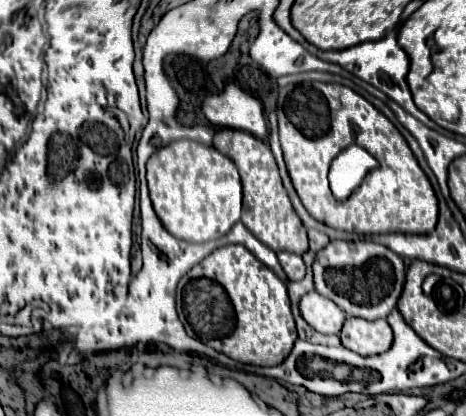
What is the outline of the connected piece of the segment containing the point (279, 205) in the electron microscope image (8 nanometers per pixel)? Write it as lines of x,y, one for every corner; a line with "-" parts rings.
217,129
213,145
217,151
227,155
239,169
241,181
243,181
243,217
241,221
245,227
257,235
267,247
273,251
291,251
303,255
307,245
307,229
303,227
299,215
293,211
293,205
289,201
289,195
281,183
281,175
275,163
275,157
261,139
249,135
247,131
237,129

